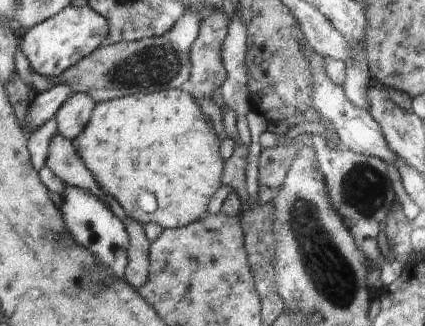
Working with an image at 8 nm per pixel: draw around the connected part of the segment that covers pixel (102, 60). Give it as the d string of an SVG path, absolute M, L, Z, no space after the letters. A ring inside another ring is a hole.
M164 36L144 38L133 42L113 43L87 55L63 74L51 79L55 84L67 83L73 93L87 93L95 104L107 99L152 93L167 89L181 89L192 75L192 59L189 52L177 52L177 47Z

